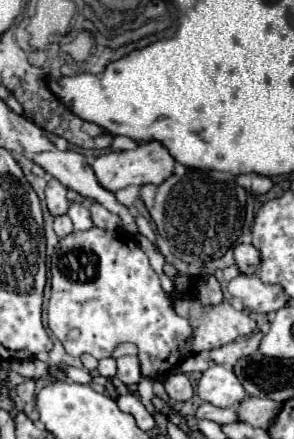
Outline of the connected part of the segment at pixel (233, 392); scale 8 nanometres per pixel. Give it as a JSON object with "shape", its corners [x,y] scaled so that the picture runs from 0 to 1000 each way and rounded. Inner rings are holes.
{"shape":[[[735,827],[687,850],[673,868],[673,900],[735,927],[796,927],[844,904],[796,845]]]}

